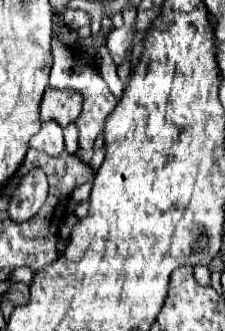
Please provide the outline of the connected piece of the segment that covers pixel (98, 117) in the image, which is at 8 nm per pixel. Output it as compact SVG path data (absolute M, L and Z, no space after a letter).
M56 37L52 39L52 57L54 57L54 65L52 65L52 73L50 73L50 87L62 87L62 89L74 89L80 91L84 95L84 109L80 113L80 117L76 119L80 137L78 137L78 145L80 149L92 149L96 135L102 131L104 121L108 117L108 113L116 107L116 97L110 93L108 85L104 83L104 79L98 73L98 67L94 61L84 61L84 57L80 57L78 49L74 47L66 47L62 45Z

